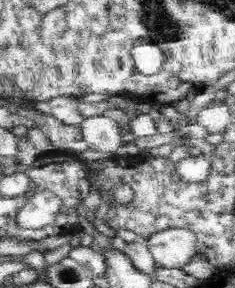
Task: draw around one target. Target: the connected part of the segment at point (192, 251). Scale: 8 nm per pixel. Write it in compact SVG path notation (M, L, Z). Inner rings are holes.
M169 228L146 241L158 267L182 269L197 254L197 236L190 229Z

